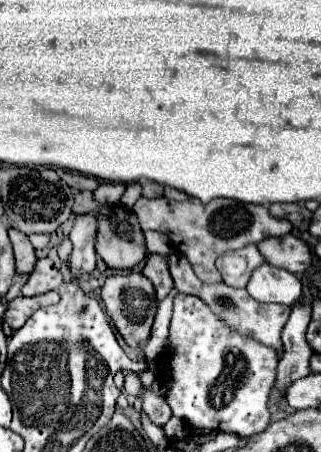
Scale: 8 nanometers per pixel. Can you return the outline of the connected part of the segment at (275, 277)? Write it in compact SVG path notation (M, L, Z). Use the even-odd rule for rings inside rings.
M264 263L252 273L246 289L260 303L280 303L292 307L300 299L302 281L286 269Z

